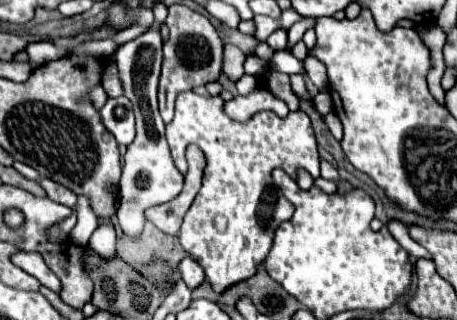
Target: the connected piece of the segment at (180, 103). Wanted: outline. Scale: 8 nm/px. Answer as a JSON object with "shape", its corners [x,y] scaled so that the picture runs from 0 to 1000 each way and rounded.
{"shape":[[[422,281],[398,288],[385,306],[385,356],[372,388],[363,388],[363,438],[372,450],[376,494],[389,531],[405,547],[409,503],[405,472],[414,450],[429,450],[451,481],[451,525],[442,556],[442,588],[425,619],[416,656],[403,675],[394,713],[394,756],[403,781],[446,838],[451,875],[464,888],[473,913],[495,906],[525,875],[538,875],[547,856],[560,850],[560,831],[582,806],[582,788],[595,763],[595,725],[608,713],[626,675],[600,675],[600,656],[586,656],[591,631],[591,538],[600,525],[617,525],[630,550],[648,556],[648,525],[670,525],[685,556],[700,553],[700,488],[691,425],[678,369],[661,344],[635,350],[626,369],[608,369],[600,350],[569,350],[538,388],[521,388],[490,363],[486,350],[490,313],[481,300],[460,300],[429,291]]]}

